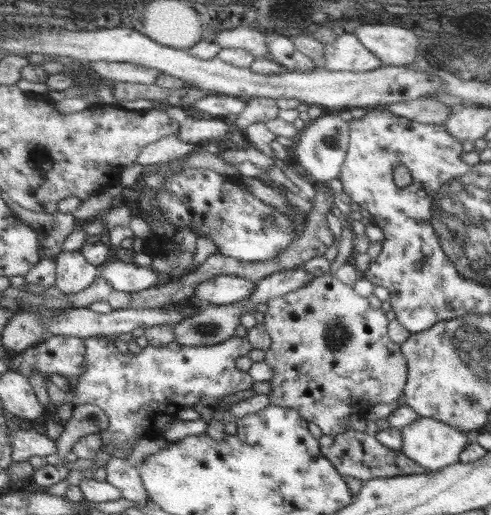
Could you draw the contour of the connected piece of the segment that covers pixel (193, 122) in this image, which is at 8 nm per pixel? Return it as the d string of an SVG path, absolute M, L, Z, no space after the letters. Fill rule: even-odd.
M170 105L167 112L181 125L181 139L189 143L200 143L203 140L223 138L229 130L229 122L223 117L216 119L202 119L199 115L192 116L191 108Z

